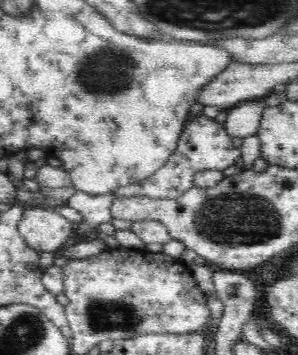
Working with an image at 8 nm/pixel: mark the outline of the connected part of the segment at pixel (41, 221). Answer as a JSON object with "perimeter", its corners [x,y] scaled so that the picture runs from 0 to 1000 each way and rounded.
{"perimeter":[[[101,577],[77,586],[57,639],[121,710],[198,718],[232,673],[242,628],[164,583]]]}

